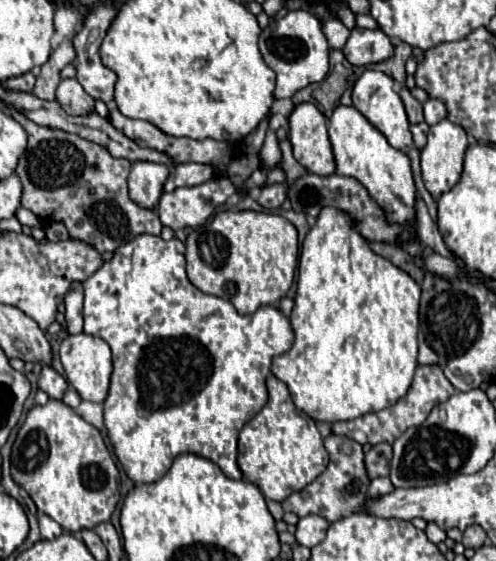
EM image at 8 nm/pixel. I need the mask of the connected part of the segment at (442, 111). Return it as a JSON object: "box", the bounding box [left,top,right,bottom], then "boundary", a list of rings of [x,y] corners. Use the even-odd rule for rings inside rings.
{"box":[424,99,446,125],"boundary":[[[428,99],[424,103],[424,121],[428,125],[434,125],[446,117],[446,107],[438,99]]]}

